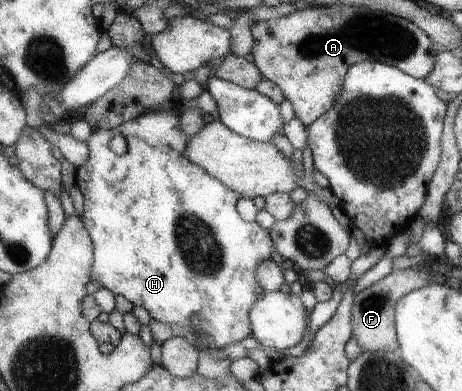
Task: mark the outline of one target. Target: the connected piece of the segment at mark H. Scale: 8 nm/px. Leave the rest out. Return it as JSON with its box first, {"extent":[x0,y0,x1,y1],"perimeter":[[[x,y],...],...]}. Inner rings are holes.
{"extent":[75,110,272,349],"perimeter":[[[150,110],[148,112],[144,112],[142,114],[139,114],[137,117],[131,118],[130,120],[127,120],[126,122],[123,122],[120,124],[120,126],[116,126],[116,128],[109,128],[108,130],[104,129],[98,129],[93,130],[92,134],[88,137],[88,140],[85,142],[88,147],[88,158],[86,158],[86,162],[84,164],[81,164],[79,167],[75,169],[75,184],[78,186],[82,196],[83,196],[83,213],[80,216],[82,219],[82,224],[84,225],[84,228],[88,231],[88,234],[90,236],[90,240],[93,246],[93,261],[90,267],[90,279],[94,280],[94,282],[98,282],[100,287],[107,288],[112,292],[113,295],[120,294],[120,296],[124,296],[128,302],[131,302],[133,305],[140,305],[144,310],[146,310],[149,314],[149,318],[152,318],[152,320],[158,320],[158,322],[164,322],[164,324],[178,324],[178,326],[185,326],[186,330],[193,333],[193,336],[196,336],[199,340],[199,334],[197,332],[200,332],[203,340],[203,337],[206,336],[206,338],[209,338],[208,342],[214,343],[214,346],[216,346],[218,349],[220,347],[224,347],[228,344],[232,344],[234,342],[238,343],[239,340],[242,340],[244,337],[250,335],[250,320],[248,320],[248,310],[252,308],[252,304],[256,302],[256,298],[260,298],[262,294],[264,294],[265,290],[262,289],[260,292],[258,292],[258,283],[256,280],[254,280],[254,268],[256,267],[256,264],[258,262],[262,262],[262,260],[266,260],[266,258],[270,259],[270,254],[272,254],[272,240],[270,240],[270,233],[268,230],[264,230],[264,228],[261,228],[256,221],[248,222],[244,221],[236,211],[236,200],[240,197],[236,192],[232,192],[230,188],[226,188],[220,180],[216,180],[214,176],[210,176],[204,168],[200,168],[200,166],[196,166],[196,164],[192,164],[188,158],[186,158],[186,144],[188,144],[189,137],[182,132],[180,128],[178,128],[178,115],[176,114],[170,114],[170,112],[162,111],[162,110]],[[122,134],[124,137],[124,140],[127,144],[127,150],[122,155],[117,155],[114,152],[110,151],[110,148],[108,147],[108,142],[110,138],[112,138],[114,135]],[[201,315],[203,320],[200,322],[197,317]]]}

